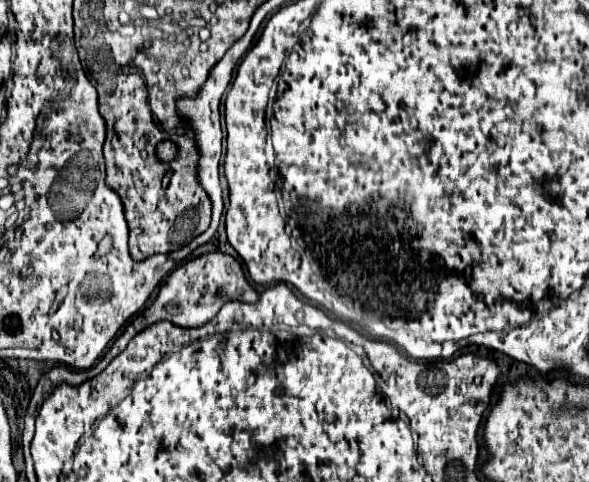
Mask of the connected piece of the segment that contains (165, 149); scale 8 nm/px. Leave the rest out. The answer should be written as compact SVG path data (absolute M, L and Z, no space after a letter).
M169 140L160 142L156 147L157 156L161 161L172 161L175 158L177 148Z

